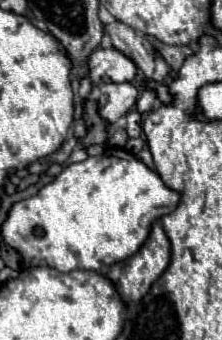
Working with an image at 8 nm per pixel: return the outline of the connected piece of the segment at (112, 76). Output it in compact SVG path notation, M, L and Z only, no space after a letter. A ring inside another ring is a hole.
M97 48L89 56L89 76L95 84L101 82L131 82L137 76L137 64L117 48Z

